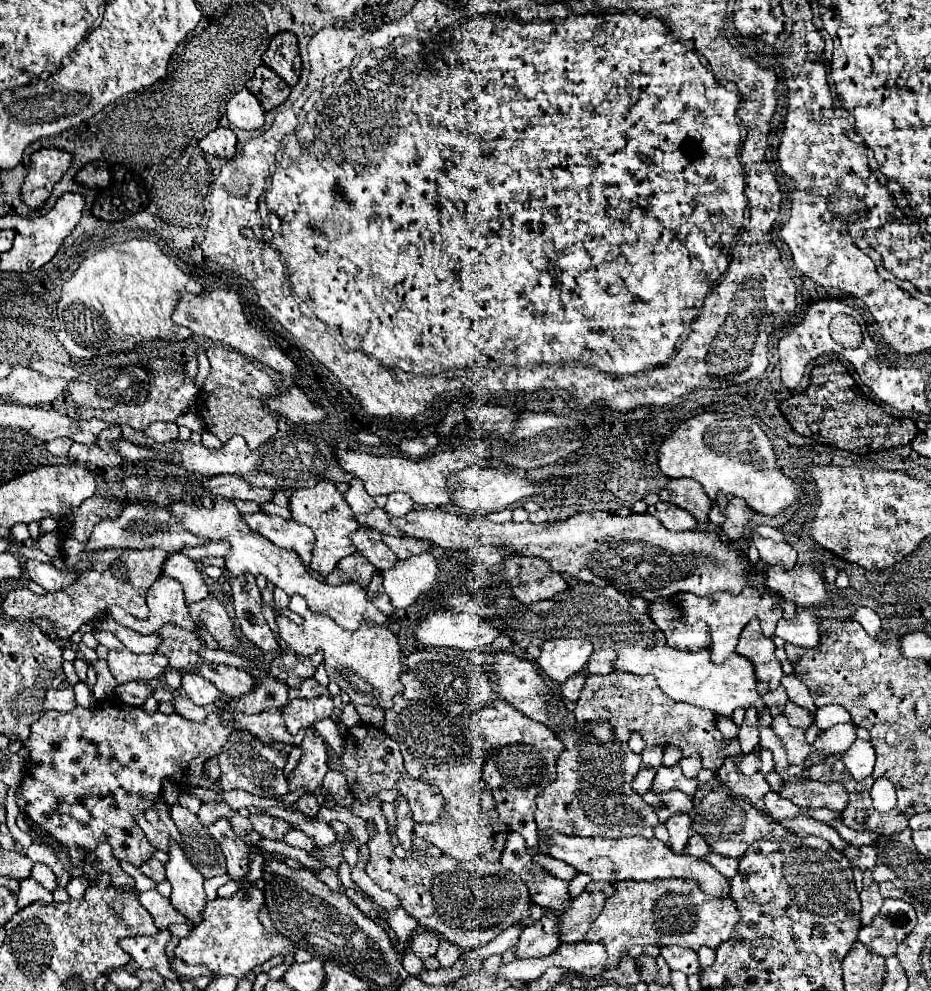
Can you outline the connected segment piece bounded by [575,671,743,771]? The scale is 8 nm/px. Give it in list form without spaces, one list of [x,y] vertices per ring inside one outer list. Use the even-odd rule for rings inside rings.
[[[611,671],[609,675],[589,675],[581,699],[575,707],[575,717],[583,721],[609,721],[611,731],[619,741],[629,741],[631,733],[639,733],[647,745],[675,745],[683,751],[683,757],[699,755],[705,769],[717,771],[725,757],[737,759],[741,753],[739,741],[733,739],[729,747],[721,747],[721,735],[715,727],[715,713],[701,707],[679,703],[669,699],[653,677],[637,677],[623,671]]]

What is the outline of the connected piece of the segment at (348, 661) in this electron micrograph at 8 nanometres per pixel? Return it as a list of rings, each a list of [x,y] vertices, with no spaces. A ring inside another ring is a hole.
[[[309,613],[303,623],[295,623],[285,615],[279,615],[277,627],[281,639],[291,651],[305,657],[317,653],[319,649],[325,653],[329,681],[337,683],[339,689],[351,697],[353,705],[373,705],[389,711],[389,707],[393,707],[393,697],[403,693],[399,677],[407,671],[405,655],[401,653],[397,637],[385,625],[369,627],[365,623],[357,631],[345,631],[327,615]]]

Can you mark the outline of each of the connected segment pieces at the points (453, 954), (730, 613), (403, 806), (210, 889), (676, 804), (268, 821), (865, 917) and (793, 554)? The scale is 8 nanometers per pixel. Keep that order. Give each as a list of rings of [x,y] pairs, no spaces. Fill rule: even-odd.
[[[441,941],[439,949],[437,949],[437,955],[435,955],[441,963],[441,967],[451,967],[459,957],[461,957],[461,949],[449,941]]]
[[[745,587],[741,595],[731,595],[731,593],[715,593],[715,595],[707,595],[707,597],[697,597],[693,593],[675,593],[673,597],[669,597],[671,601],[677,603],[677,607],[681,607],[683,619],[687,619],[687,623],[695,623],[695,621],[705,621],[709,631],[711,631],[711,661],[713,663],[723,663],[729,655],[735,653],[735,645],[739,641],[739,635],[743,631],[743,627],[751,621],[751,619],[759,619],[763,625],[763,631],[767,637],[773,637],[775,633],[775,625],[777,621],[783,617],[783,611],[779,607],[775,607],[777,603],[777,595],[761,595],[757,589],[753,587]]]
[[[399,797],[397,803],[397,839],[399,839],[399,845],[405,849],[405,851],[411,851],[413,849],[413,817],[411,817],[411,809],[409,809],[409,803],[405,797]]]
[[[223,874],[221,876],[213,877],[210,879],[205,879],[204,889],[207,893],[207,900],[211,901],[215,899],[217,896],[217,890],[229,881],[230,879],[227,874]]]
[[[651,789],[643,795],[645,803],[653,807],[653,811],[659,817],[659,823],[665,823],[669,817],[677,813],[691,813],[693,811],[693,801],[689,795],[681,791],[669,791],[669,793],[653,793]]]
[[[251,815],[249,821],[253,823],[253,829],[261,835],[261,837],[267,837],[267,839],[275,839],[275,841],[281,841],[283,835],[291,829],[291,825],[283,819],[277,819],[277,817],[269,817],[269,815]]]
[[[873,881],[873,885],[871,887],[867,887],[865,891],[861,891],[861,925],[865,927],[869,921],[873,921],[875,919],[875,915],[877,915],[877,911],[881,909],[881,905],[883,905],[883,897],[879,895],[879,885]]]
[[[759,535],[753,537],[753,543],[757,545],[763,563],[767,565],[777,563],[777,565],[783,565],[787,571],[789,567],[797,565],[797,551],[789,543],[777,543],[773,539],[763,539]]]

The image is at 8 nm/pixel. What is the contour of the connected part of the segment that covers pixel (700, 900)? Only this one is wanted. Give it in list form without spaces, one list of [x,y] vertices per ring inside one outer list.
[[[617,881],[615,893],[605,901],[603,911],[587,931],[587,941],[601,941],[609,953],[609,969],[617,967],[619,953],[635,945],[679,945],[693,951],[707,945],[715,949],[727,941],[739,921],[739,909],[733,899],[705,895],[697,883],[669,881]]]

